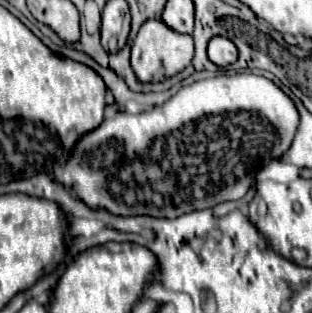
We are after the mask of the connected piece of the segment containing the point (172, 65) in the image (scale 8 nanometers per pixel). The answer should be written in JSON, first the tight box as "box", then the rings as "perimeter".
{"box":[131,17,193,83],"perimeter":[[[159,17],[147,19],[141,25],[141,29],[131,45],[131,67],[135,69],[141,83],[169,79],[173,75],[177,75],[179,71],[183,71],[191,63],[191,59],[193,59],[193,37],[173,31]]]}

